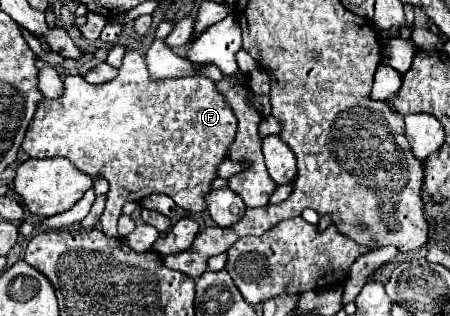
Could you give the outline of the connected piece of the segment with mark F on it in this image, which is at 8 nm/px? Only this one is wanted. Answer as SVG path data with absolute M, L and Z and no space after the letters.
M127 51L121 73L113 81L91 85L81 75L75 75L67 77L63 85L65 91L59 99L43 99L39 103L21 149L33 159L67 157L79 171L93 179L105 177L111 183L107 195L107 221L101 221L105 235L119 237L117 219L127 201L141 201L153 193L169 195L177 207L191 213L207 209L205 197L213 191L211 181L217 177L217 165L227 159L237 133L237 117L219 93L215 81L201 73L153 81L145 57L139 51Z

